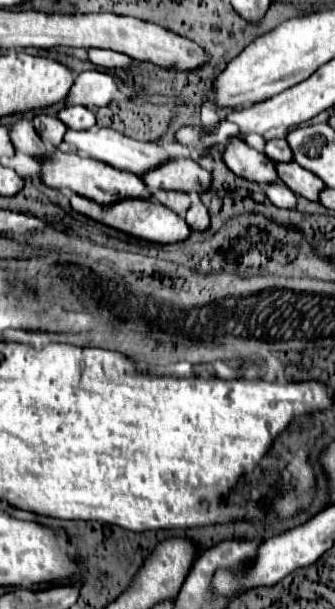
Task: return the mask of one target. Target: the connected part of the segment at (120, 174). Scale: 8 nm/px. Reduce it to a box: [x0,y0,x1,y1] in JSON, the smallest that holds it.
[41,150,151,204]

